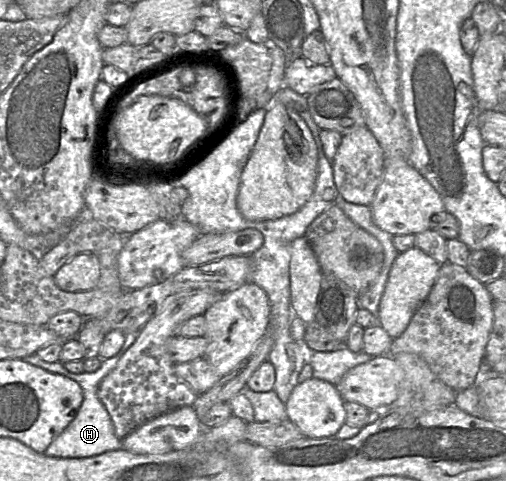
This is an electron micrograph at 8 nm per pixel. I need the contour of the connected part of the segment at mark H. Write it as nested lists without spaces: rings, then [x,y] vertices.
[[[138,332],[125,333],[125,341],[119,352],[111,358],[103,359],[101,366],[92,373],[71,373],[65,369],[61,361],[45,362],[36,354],[22,358],[22,360],[31,365],[42,368],[51,373],[62,375],[77,382],[83,390],[83,402],[75,418],[71,421],[68,427],[52,441],[43,453],[44,455],[54,458],[86,458],[122,448],[122,440],[115,434],[110,415],[98,398],[97,392],[100,382],[116,367],[119,359],[128,350],[128,348],[134,344],[137,336]]]

